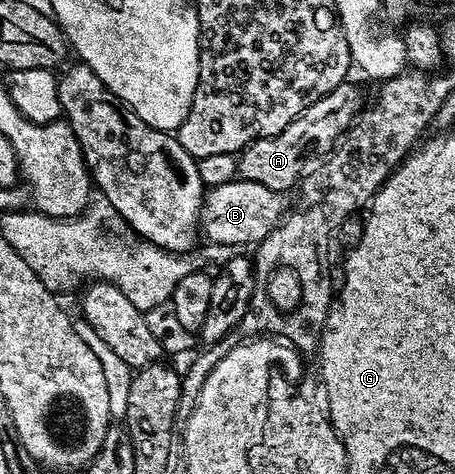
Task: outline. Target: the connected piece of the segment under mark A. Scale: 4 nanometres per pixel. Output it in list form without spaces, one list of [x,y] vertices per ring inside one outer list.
[[[343,82],[316,102],[312,102],[312,106],[305,108],[287,128],[280,130],[280,134],[263,140],[253,140],[237,157],[237,175],[243,180],[260,182],[268,186],[268,190],[289,193],[290,187],[291,191],[311,168],[334,149],[338,137],[345,134],[362,111],[362,92],[350,83]]]

